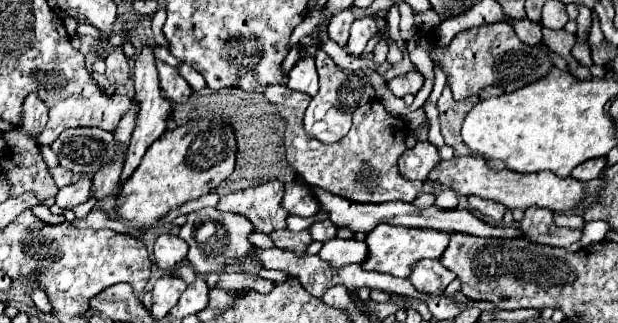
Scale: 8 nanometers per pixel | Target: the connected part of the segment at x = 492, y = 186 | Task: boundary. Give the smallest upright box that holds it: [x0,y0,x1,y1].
[430,157,586,213]

